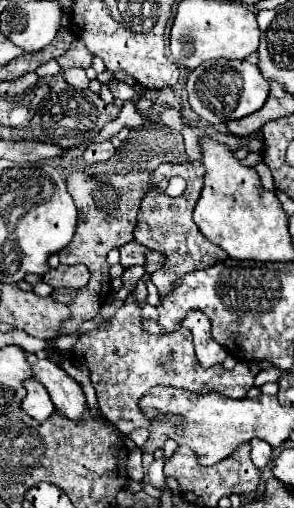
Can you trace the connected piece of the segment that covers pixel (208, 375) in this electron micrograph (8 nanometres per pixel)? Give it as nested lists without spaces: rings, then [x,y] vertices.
[[[139,280],[135,294],[125,300],[125,304],[115,312],[107,328],[85,334],[77,340],[71,360],[77,364],[85,364],[91,370],[91,382],[97,392],[97,402],[101,414],[123,434],[131,434],[135,428],[147,428],[147,418],[139,410],[139,398],[153,386],[171,386],[191,390],[193,394],[219,392],[227,398],[241,400],[247,396],[247,390],[253,388],[253,374],[247,364],[237,362],[233,370],[223,370],[221,366],[213,366],[211,370],[203,370],[199,362],[195,362],[191,332],[187,328],[179,328],[177,332],[151,336],[141,328],[139,302],[147,300],[145,282]]]

